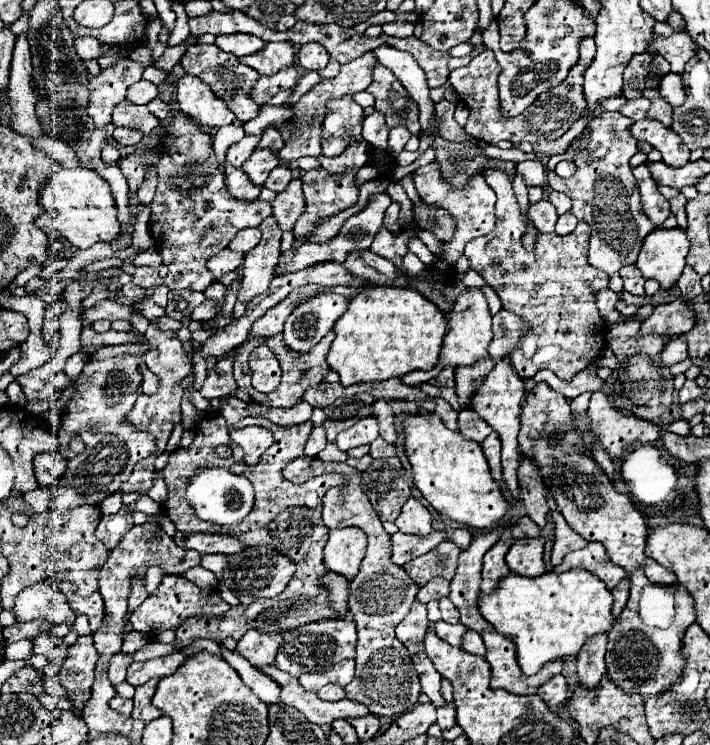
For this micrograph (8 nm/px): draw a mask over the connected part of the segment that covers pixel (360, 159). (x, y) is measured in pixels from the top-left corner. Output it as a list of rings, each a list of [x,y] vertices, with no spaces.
[[[361,142],[355,144],[351,148],[347,148],[341,156],[337,158],[325,158],[319,156],[321,166],[329,172],[329,174],[343,174],[343,172],[351,172],[351,170],[359,170],[361,166],[365,166],[369,162],[369,144]]]

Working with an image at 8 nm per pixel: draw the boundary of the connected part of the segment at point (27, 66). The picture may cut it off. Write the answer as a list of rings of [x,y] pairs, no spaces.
[[[27,34],[17,36],[7,94],[13,108],[13,130],[25,136],[43,136],[45,132],[41,132],[41,124],[37,124],[35,116],[37,98],[31,88],[31,54]]]

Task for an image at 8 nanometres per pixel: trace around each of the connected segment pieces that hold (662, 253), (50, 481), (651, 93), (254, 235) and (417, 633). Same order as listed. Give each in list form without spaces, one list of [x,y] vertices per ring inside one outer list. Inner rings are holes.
[[[655,228],[641,246],[637,268],[645,278],[655,278],[661,288],[671,288],[685,268],[689,240],[681,228]]]
[[[43,452],[35,458],[35,478],[41,488],[53,488],[65,472],[65,458],[61,452]]]
[[[657,88],[643,90],[643,96],[651,100],[651,108],[647,112],[647,118],[655,118],[655,120],[663,122],[665,126],[669,126],[671,124],[671,112],[673,112],[673,108],[669,104],[665,104],[665,100],[661,100]]]
[[[247,228],[247,230],[239,230],[237,236],[231,240],[229,248],[235,252],[249,252],[253,250],[261,240],[261,230],[259,228]]]
[[[415,600],[411,612],[405,616],[405,620],[397,626],[395,632],[397,632],[397,638],[399,638],[403,644],[407,644],[407,642],[419,644],[419,642],[423,642],[423,636],[425,636],[427,628],[429,628],[427,608],[425,608],[425,604],[419,604],[419,602]]]

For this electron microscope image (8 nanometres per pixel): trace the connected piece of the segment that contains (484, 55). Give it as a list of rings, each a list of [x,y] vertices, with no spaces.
[[[487,48],[471,58],[471,62],[467,66],[455,69],[455,72],[449,73],[449,82],[453,86],[453,90],[459,94],[459,98],[467,104],[469,108],[469,118],[465,124],[465,132],[477,140],[483,140],[487,144],[497,144],[501,140],[509,140],[513,144],[519,144],[523,140],[535,144],[541,140],[557,140],[561,138],[573,122],[579,120],[581,110],[585,108],[585,100],[583,100],[583,74],[589,62],[579,62],[569,76],[565,78],[565,82],[561,82],[559,86],[551,88],[549,92],[543,92],[529,108],[525,108],[523,114],[519,116],[505,116],[500,110],[498,77],[501,72],[499,64],[495,59],[494,53]]]

